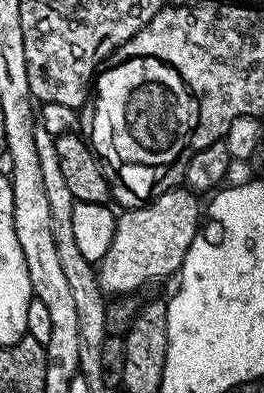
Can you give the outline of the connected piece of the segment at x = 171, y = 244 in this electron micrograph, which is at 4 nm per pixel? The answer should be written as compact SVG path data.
M178 187L168 189L148 205L124 210L117 218L115 239L111 239L111 247L107 247L107 255L95 269L101 292L105 295L133 295L141 291L137 289L143 288L148 281L157 281L160 277L171 276L172 273L174 276L185 261L187 251L203 221L203 205L197 201L200 201L198 194L184 187Z

